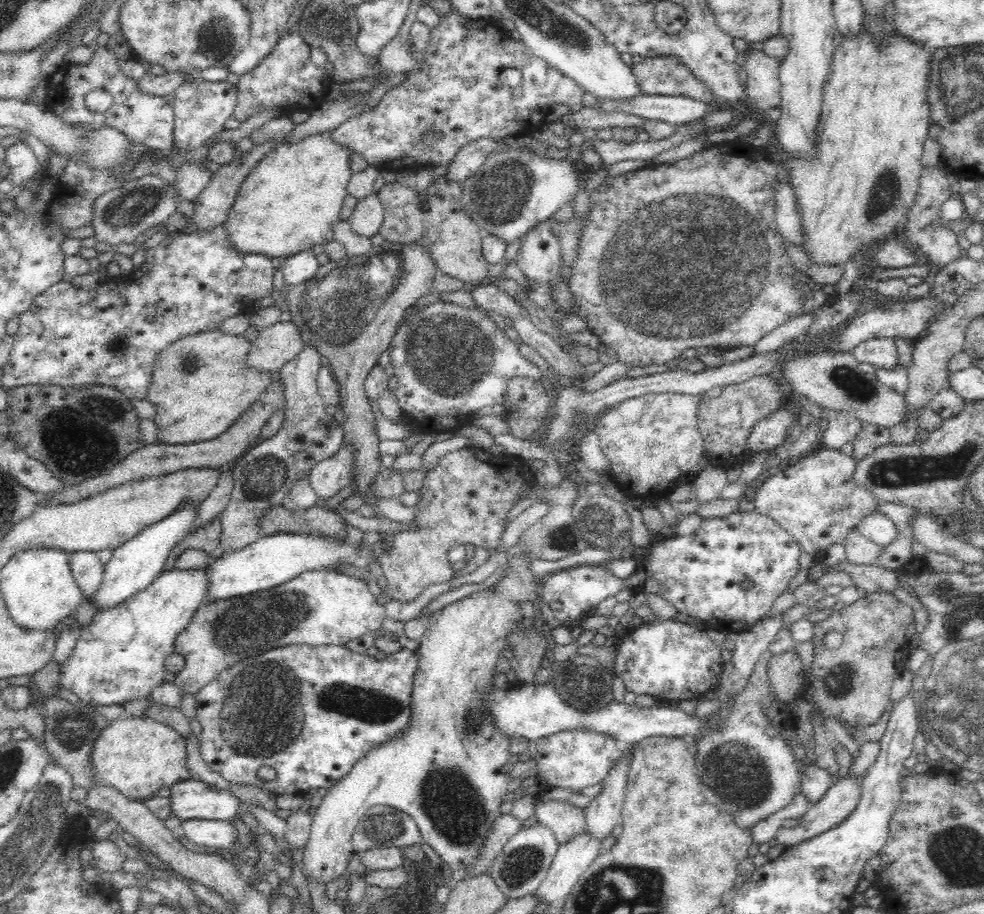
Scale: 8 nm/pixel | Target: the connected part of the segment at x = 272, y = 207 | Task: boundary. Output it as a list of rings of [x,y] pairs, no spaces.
[[[332,131],[317,133],[294,143],[282,142],[274,147],[246,176],[222,225],[232,247],[242,254],[289,257],[332,242],[334,226],[339,221],[339,212],[347,195],[347,186],[353,174],[350,169],[351,151],[347,146],[334,143]]]

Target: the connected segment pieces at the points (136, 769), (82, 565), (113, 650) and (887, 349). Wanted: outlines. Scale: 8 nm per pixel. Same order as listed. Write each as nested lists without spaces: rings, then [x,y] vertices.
[[[122,717],[104,726],[90,752],[92,781],[116,789],[133,801],[144,801],[176,781],[190,778],[186,769],[186,739],[152,718]]]
[[[73,551],[70,553],[70,562],[75,582],[83,596],[90,599],[104,582],[105,565],[92,551]]]
[[[173,567],[163,570],[146,589],[124,600],[120,605],[98,611],[82,629],[80,639],[66,664],[60,667],[59,684],[74,692],[82,704],[90,706],[123,706],[126,702],[150,697],[151,690],[164,680],[165,660],[173,654],[174,640],[190,623],[196,610],[207,603],[208,588],[210,581],[205,569],[179,570]]]
[[[878,336],[878,338],[870,338],[860,342],[851,352],[860,362],[868,362],[875,369],[894,369],[898,363],[896,345],[894,345],[893,338],[887,336]]]

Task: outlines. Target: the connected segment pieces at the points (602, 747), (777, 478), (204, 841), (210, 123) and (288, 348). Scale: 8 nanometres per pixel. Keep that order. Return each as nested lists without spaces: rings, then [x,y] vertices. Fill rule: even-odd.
[[[590,730],[549,734],[538,738],[536,744],[537,749],[533,758],[538,763],[537,775],[544,778],[550,787],[560,786],[574,790],[600,783],[621,754],[621,745],[616,739]]]
[[[819,447],[773,476],[766,478],[752,497],[755,509],[774,519],[808,552],[819,560],[829,544],[845,544],[846,534],[868,514],[876,511],[878,498],[852,481],[856,459],[838,449]]]
[[[184,820],[177,830],[188,841],[206,848],[228,849],[237,839],[237,829],[230,821]]]
[[[197,77],[195,82],[185,81],[172,95],[174,145],[186,151],[200,149],[205,141],[226,130],[226,121],[234,116],[238,104],[235,86],[219,79],[211,82]]]
[[[280,321],[262,328],[247,356],[248,366],[274,373],[305,347],[298,327],[291,321]]]

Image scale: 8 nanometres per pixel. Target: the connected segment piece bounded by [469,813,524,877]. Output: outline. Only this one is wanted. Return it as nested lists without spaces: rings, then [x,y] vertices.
[[[502,813],[494,823],[490,834],[485,840],[482,854],[476,862],[476,866],[471,867],[470,877],[478,874],[489,873],[493,866],[494,858],[501,852],[504,845],[512,838],[522,827],[524,820],[516,818],[512,813]]]

